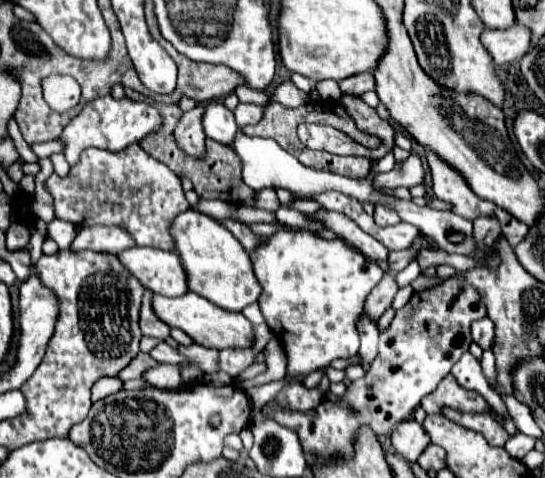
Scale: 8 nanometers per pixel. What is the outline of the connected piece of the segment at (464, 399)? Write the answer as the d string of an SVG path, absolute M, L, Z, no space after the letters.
M447 375L443 379L443 383L439 383L439 387L421 399L421 407L431 415L431 413L441 413L445 407L457 409L457 411L467 411L467 413L489 413L493 415L493 419L501 425L505 425L505 419L495 413L489 403L475 391L467 391L463 387L459 387L453 379L453 375Z

